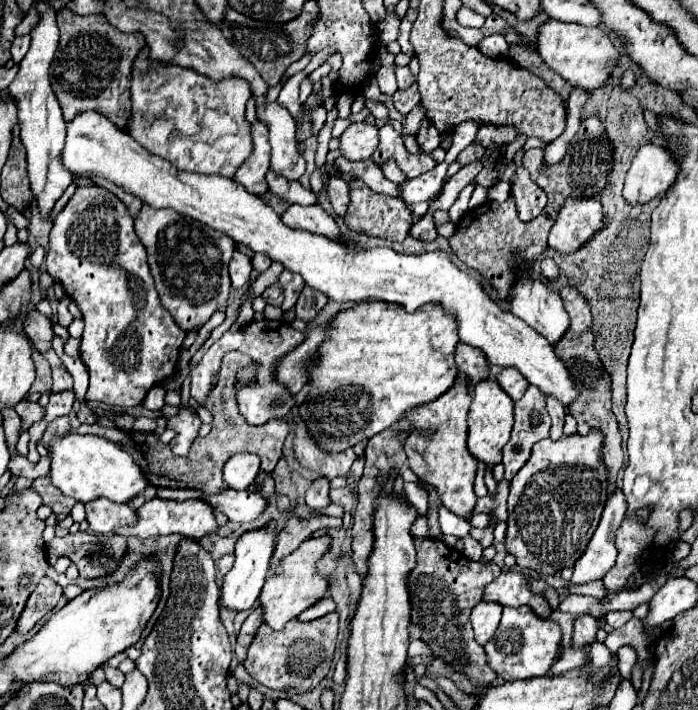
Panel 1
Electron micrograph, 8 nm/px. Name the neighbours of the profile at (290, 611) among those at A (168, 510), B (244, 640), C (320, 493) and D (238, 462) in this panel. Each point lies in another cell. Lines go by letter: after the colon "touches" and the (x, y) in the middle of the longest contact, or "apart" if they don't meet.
A: apart
B: touches (260, 615)
C: apart
D: apart

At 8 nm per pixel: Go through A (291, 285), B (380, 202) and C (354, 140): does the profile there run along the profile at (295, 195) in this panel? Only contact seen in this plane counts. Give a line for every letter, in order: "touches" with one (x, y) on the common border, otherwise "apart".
A: apart
B: apart
C: apart

